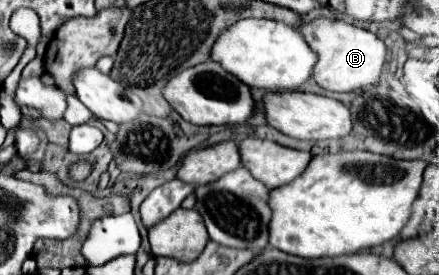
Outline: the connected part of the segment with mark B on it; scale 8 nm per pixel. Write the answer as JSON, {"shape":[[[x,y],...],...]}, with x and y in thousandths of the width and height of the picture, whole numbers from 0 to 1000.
{"shape":[[[718,65],[677,95],[677,109],[713,175],[713,189],[722,189],[722,233],[713,247],[708,284],[731,320],[759,335],[813,335],[863,291],[877,240],[882,182],[877,160],[850,116],[754,65]]]}

